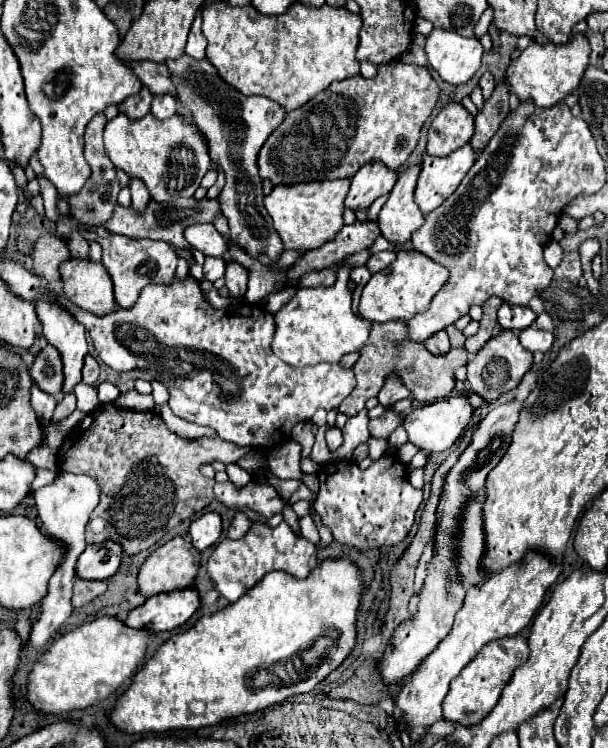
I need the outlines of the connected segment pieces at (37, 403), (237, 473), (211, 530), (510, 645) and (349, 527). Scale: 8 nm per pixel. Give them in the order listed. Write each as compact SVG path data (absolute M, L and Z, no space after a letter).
M33 386L31 390L31 404L33 404L33 410L37 412L37 418L41 420L41 424L49 424L51 416L53 416L53 410L57 406L55 398L41 392L37 386Z
M237 464L227 466L227 476L229 476L229 482L233 482L237 488L243 488L249 482L249 474L243 468L239 468Z
M207 512L189 526L191 544L201 552L213 546L221 538L221 516L217 512Z
M507 636L501 640L487 642L485 650L479 650L477 658L473 658L473 662L469 662L469 666L465 666L461 674L451 682L449 694L443 700L443 718L459 722L463 726L479 724L493 710L513 672L527 660L527 656L529 646L527 638L523 636Z
M383 456L367 470L359 470L353 460L339 460L331 464L331 472L319 486L313 510L319 514L323 526L331 530L335 542L357 550L371 550L395 546L405 540L413 526L423 492L409 484L407 468L391 468L395 464L397 460L391 456Z

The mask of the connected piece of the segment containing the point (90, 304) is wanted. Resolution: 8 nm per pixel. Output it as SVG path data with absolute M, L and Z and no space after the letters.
M69 258L59 268L69 302L93 314L107 314L115 308L113 282L101 262Z

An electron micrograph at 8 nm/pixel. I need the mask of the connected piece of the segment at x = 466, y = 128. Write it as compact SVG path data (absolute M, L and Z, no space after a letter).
M447 104L431 122L427 154L447 156L465 146L473 136L473 116L461 104Z

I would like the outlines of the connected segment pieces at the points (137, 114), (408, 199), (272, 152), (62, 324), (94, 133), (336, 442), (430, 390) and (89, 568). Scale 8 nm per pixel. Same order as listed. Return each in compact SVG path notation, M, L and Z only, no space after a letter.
M143 86L139 94L129 96L129 98L125 98L125 100L119 104L119 112L125 114L125 116L131 118L131 120L137 120L137 118L141 118L141 116L145 116L145 114L149 112L151 100L153 100L153 96L151 96L149 90L145 90L145 86Z
M419 164L409 166L389 194L389 200L379 212L379 230L381 236L391 244L405 244L411 240L411 234L423 224L423 214L413 200L413 190L417 184Z
M401 60L381 64L377 76L371 80L365 80L363 76L353 76L333 82L329 88L313 96L301 108L287 112L281 126L271 132L257 156L259 176L261 180L269 180L273 186L281 186L297 182L351 178L361 166L371 162L381 162L389 170L399 170L415 150L419 132L425 120L431 116L437 100L439 86L431 78L429 70L423 66L403 64Z
M37 302L35 306L37 318L43 324L45 340L55 346L63 360L63 394L73 392L75 384L81 382L83 358L87 354L87 334L85 326L73 322L63 310L57 306L49 306L49 302Z
M97 114L97 118L93 118L85 130L85 160L91 166L91 176L77 194L67 196L71 218L85 226L103 226L111 218L111 186L119 186L115 166L109 162L109 156L103 146L103 128L105 114Z
M337 426L329 428L329 430L325 432L325 440L327 440L327 446L329 446L331 452L337 450L337 448L341 446L341 442L343 442L343 438L341 438L341 430L339 430Z
M387 322L387 324L373 324L371 334L367 344L361 348L361 358L355 362L353 370L357 374L357 386L349 398L345 398L339 404L339 412L345 416L355 416L365 408L365 402L371 396L377 396L383 382L391 376L397 374L401 382L409 388L415 400L423 404L437 402L441 398L447 398L455 386L455 376L453 368L467 364L469 354L465 354L465 348L451 348L445 356L433 356L425 350L425 346L413 346L413 342L405 342L401 350L393 350L397 346L397 338L405 338L405 324L403 322Z
M113 542L91 544L79 556L75 574L83 580L107 580L117 572L121 558L121 548L117 548Z

